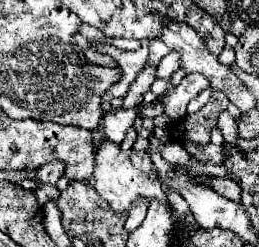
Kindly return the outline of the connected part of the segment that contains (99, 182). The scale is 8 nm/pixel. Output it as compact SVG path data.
M102 139L98 149L96 149L96 159L94 159L94 187L98 195L116 211L116 213L128 213L130 203L138 197L146 197L148 201L158 199L160 203L166 203L166 193L162 191L158 181L150 181L148 175L156 173L150 155L146 151L122 151L118 143L110 139Z

